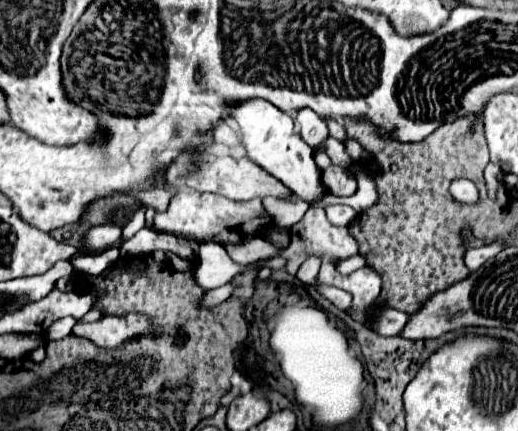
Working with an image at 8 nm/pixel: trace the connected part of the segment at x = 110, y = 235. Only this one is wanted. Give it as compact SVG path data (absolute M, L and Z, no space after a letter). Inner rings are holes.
M95 226L88 232L86 240L84 240L84 246L86 248L94 248L94 250L102 250L106 246L110 246L112 242L116 242L120 238L122 230L116 228L116 226Z

